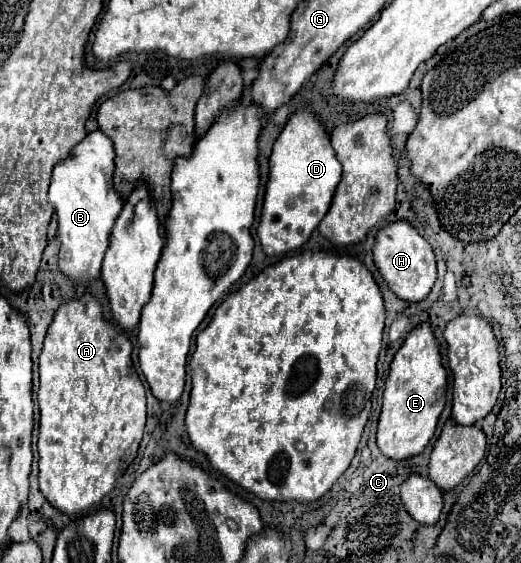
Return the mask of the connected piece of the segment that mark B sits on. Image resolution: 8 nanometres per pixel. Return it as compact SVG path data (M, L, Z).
M89 132L71 154L57 162L49 186L49 202L55 206L59 218L59 266L63 274L77 284L89 286L101 272L101 262L109 246L109 234L121 212L123 198L113 186L115 150L111 140L101 132Z

